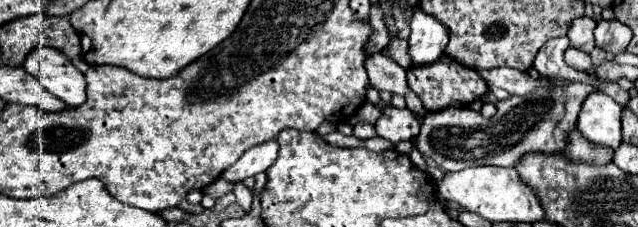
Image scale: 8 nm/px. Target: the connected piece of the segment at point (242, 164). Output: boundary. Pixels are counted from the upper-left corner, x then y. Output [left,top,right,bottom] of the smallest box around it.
[223,141,277,183]

